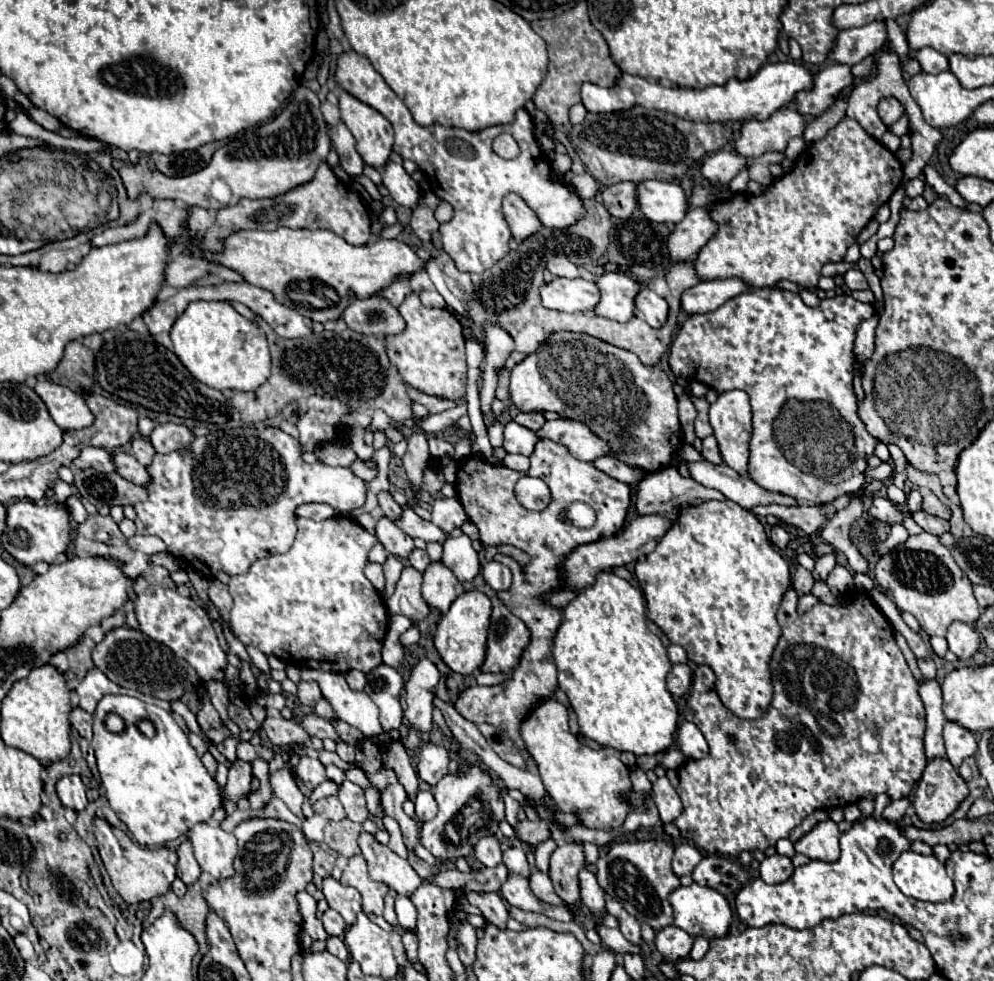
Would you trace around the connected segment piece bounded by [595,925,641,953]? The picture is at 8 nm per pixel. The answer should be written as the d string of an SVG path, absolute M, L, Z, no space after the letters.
M595 925L595 929L597 929L599 937L601 937L601 943L603 943L607 949L611 949L611 951L615 951L615 953L641 953L639 945L629 943L629 941L621 935L619 929L609 929L609 927L603 927L603 925L601 925L601 927Z

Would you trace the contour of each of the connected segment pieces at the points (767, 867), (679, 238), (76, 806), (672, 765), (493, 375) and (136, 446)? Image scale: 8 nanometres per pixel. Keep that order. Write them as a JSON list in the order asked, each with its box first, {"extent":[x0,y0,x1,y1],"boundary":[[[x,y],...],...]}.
[{"extent":[759,853,793,883],"boundary":[[[775,853],[773,857],[765,857],[761,861],[761,867],[759,867],[759,873],[761,873],[761,879],[765,883],[783,883],[785,879],[789,879],[793,875],[793,863],[789,857],[785,855],[779,855]]]},{"extent":[667,203,717,263],"boundary":[[[713,203],[707,205],[705,209],[689,209],[685,219],[673,227],[667,239],[671,263],[691,261],[699,253],[699,249],[713,237],[717,225],[709,217],[711,207]]]},{"extent":[57,775,87,811],"boundary":[[[67,775],[57,781],[57,795],[61,803],[73,811],[83,811],[87,805],[85,785],[79,775]]]},{"extent":[663,749,685,769],"boundary":[[[669,749],[665,753],[663,765],[665,765],[665,769],[679,769],[683,765],[683,761],[685,761],[685,755],[681,755],[679,749]]]},{"extent":[481,327,515,413],"boundary":[[[487,327],[485,331],[487,337],[487,357],[483,363],[481,371],[481,411],[491,413],[491,403],[495,399],[495,389],[497,389],[497,377],[501,367],[505,365],[507,357],[515,349],[513,339],[509,337],[507,331],[499,327]]]},{"extent":[131,435,155,465],"boundary":[[[135,435],[133,441],[131,441],[131,451],[133,451],[133,457],[141,463],[141,465],[149,465],[155,451],[153,451],[153,445],[149,443],[149,439],[141,437],[141,435]]]}]

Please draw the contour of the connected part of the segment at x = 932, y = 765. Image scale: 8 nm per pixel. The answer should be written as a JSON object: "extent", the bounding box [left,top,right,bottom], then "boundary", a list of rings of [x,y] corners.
{"extent":[913,757,967,823],"boundary":[[[945,757],[929,759],[915,787],[913,807],[923,823],[941,823],[959,807],[967,793],[967,783]]]}

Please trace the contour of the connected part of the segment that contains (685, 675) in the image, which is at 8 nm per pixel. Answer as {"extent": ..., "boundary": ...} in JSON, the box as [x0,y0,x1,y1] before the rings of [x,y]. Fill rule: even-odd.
{"extent":[667,663,691,697],"boundary":[[[675,663],[667,675],[667,689],[681,697],[691,689],[691,669],[685,663]]]}

